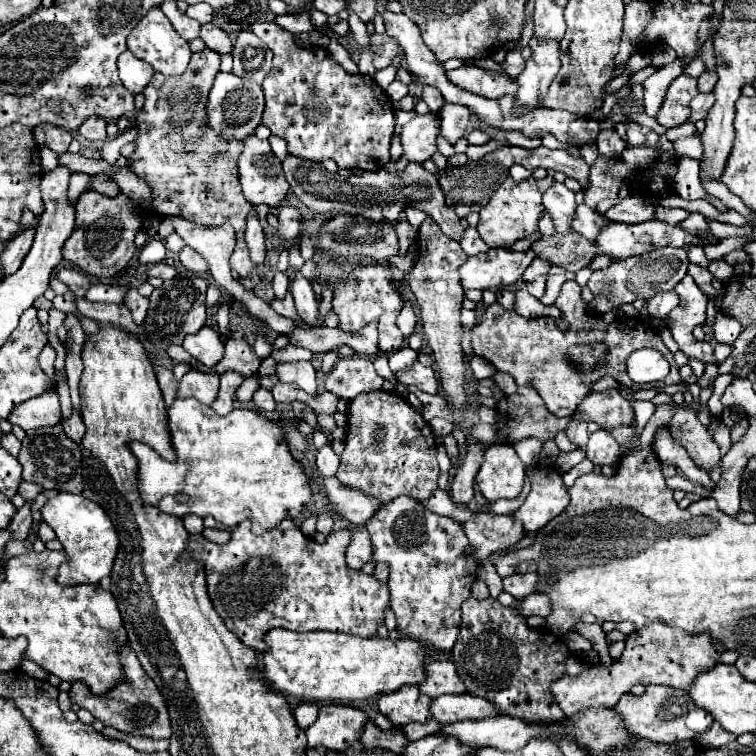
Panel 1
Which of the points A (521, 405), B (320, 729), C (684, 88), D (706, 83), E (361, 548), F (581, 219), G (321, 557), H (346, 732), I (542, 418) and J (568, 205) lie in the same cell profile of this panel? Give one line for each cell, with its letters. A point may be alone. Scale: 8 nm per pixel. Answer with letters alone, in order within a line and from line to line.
A I
B H
C
D
E
F
G
J

